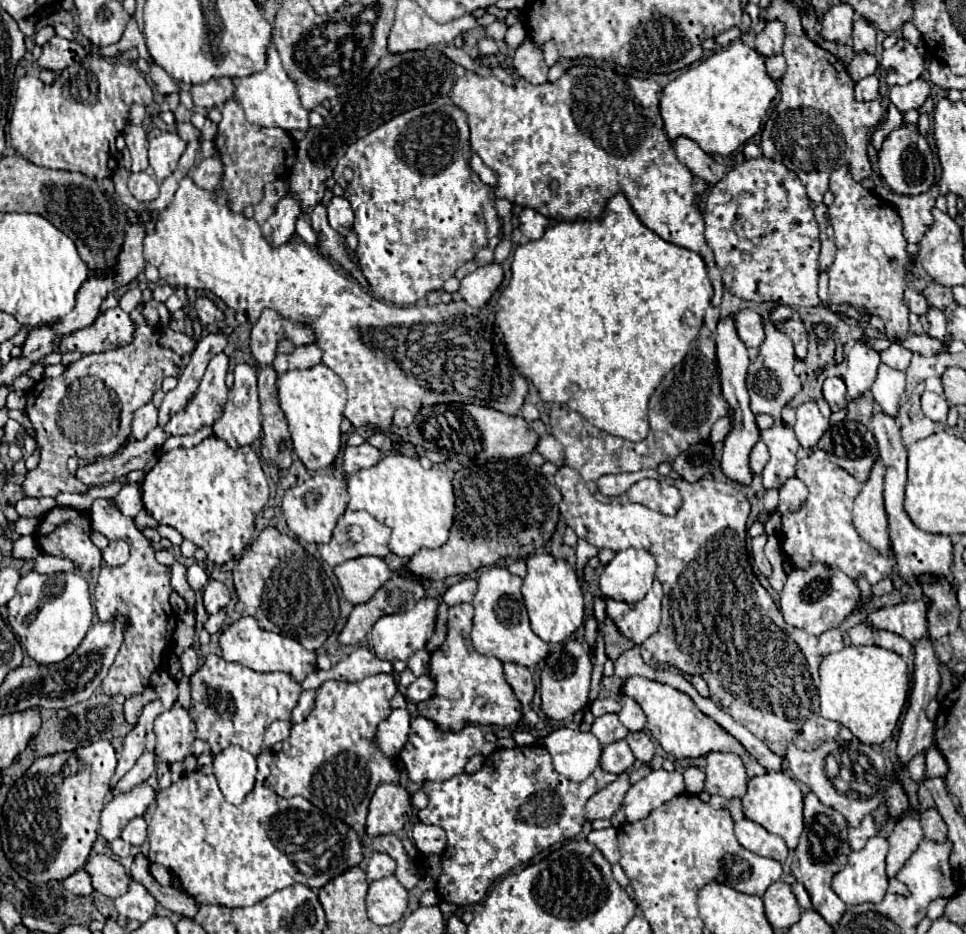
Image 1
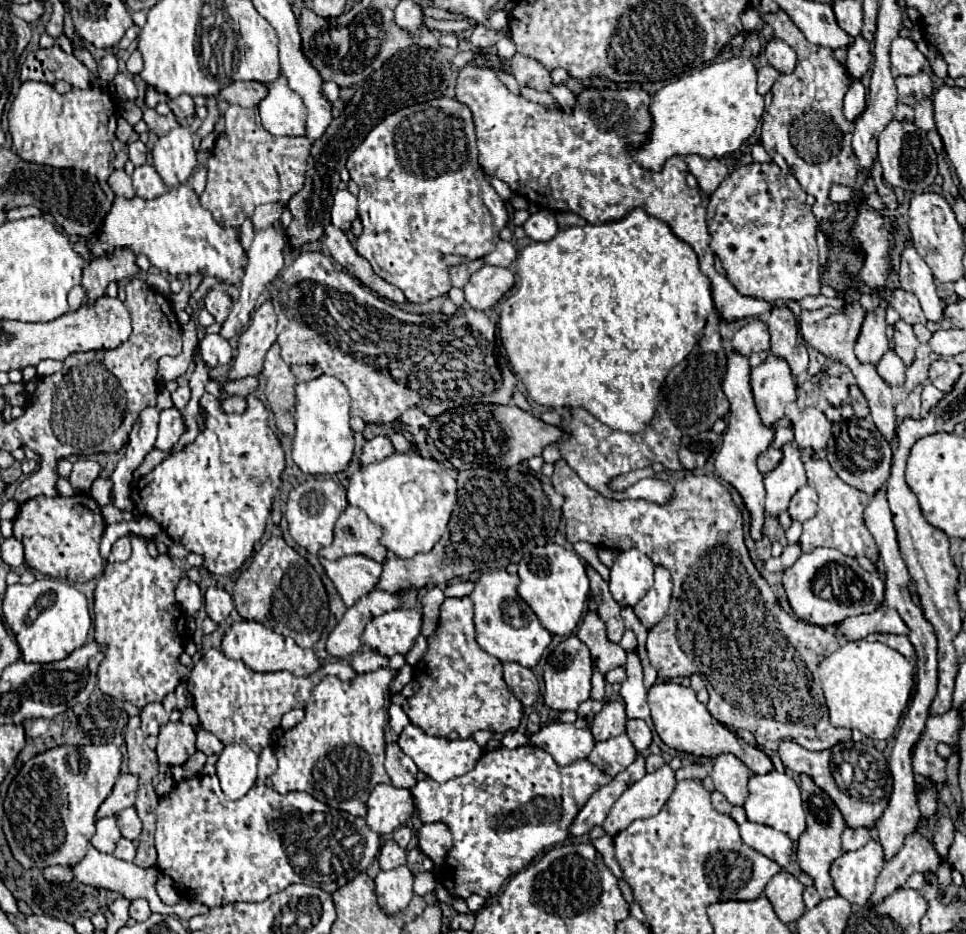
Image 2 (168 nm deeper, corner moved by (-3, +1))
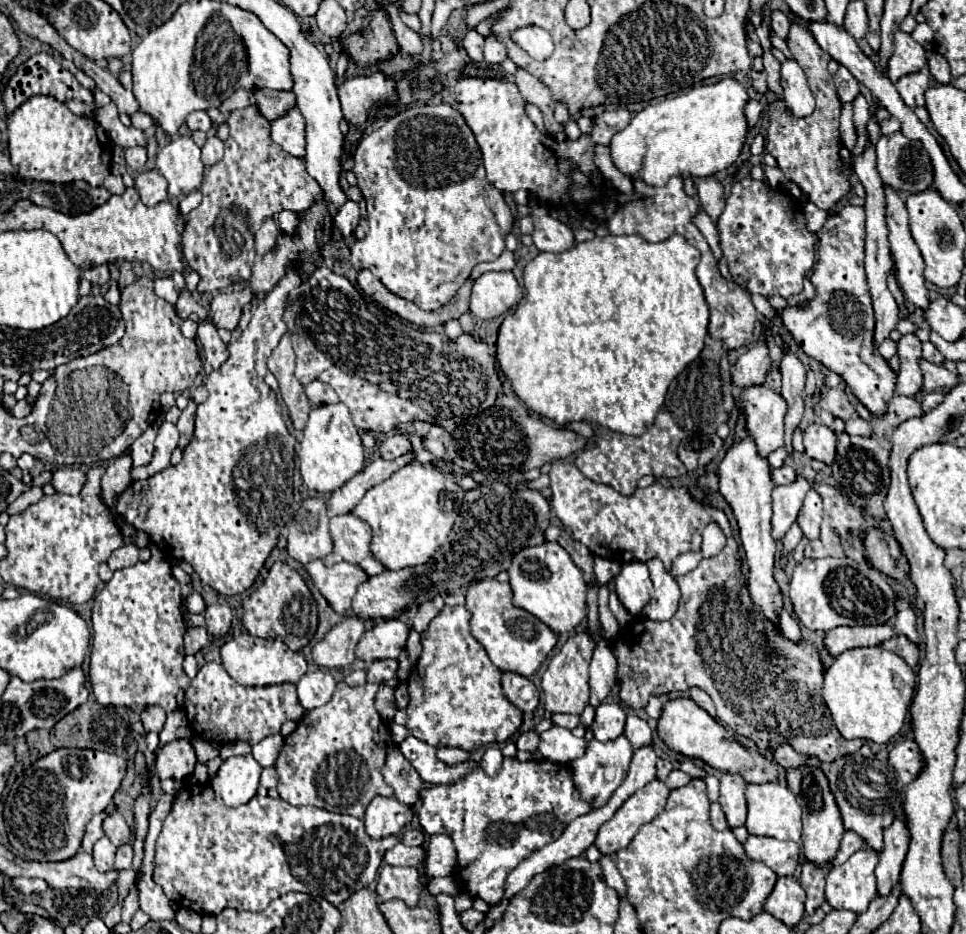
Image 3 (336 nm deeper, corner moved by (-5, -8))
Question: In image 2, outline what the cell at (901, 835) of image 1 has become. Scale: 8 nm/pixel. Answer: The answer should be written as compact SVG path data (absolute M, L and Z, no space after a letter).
M919 831L905 837L903 847L899 853L885 863L877 877L875 891L871 895L871 901L867 905L881 903L887 895L891 895L895 889L899 889L911 873L935 873L941 863L939 853L935 853L935 847L931 841L927 841Z

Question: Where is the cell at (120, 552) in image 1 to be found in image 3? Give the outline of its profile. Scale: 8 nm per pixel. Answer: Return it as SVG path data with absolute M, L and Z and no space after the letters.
M127 544L127 546L121 546L117 548L111 558L107 560L109 568L111 570L121 570L121 568L127 568L127 566L133 566L139 562L139 548L135 544Z

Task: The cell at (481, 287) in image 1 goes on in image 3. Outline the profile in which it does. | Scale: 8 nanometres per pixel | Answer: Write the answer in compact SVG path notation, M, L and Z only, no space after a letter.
M485 272L475 280L471 292L471 314L481 320L491 320L511 310L523 298L523 288L513 272Z

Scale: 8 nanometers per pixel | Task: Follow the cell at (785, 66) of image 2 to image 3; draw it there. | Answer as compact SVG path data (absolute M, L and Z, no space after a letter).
M787 60L781 66L781 86L785 90L785 104L793 116L809 116L815 110L815 98L807 86L805 72L795 60Z

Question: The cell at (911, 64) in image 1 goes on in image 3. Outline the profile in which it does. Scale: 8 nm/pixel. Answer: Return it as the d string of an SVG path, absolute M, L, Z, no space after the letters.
M895 34L895 50L887 62L887 76L891 82L897 82L901 76L919 72L927 64L927 54L921 44L917 44L911 34Z

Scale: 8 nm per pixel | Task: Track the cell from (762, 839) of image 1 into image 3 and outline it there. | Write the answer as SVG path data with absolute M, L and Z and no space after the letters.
M749 836L745 852L751 860L767 864L777 876L791 876L799 864L799 844L767 836Z

